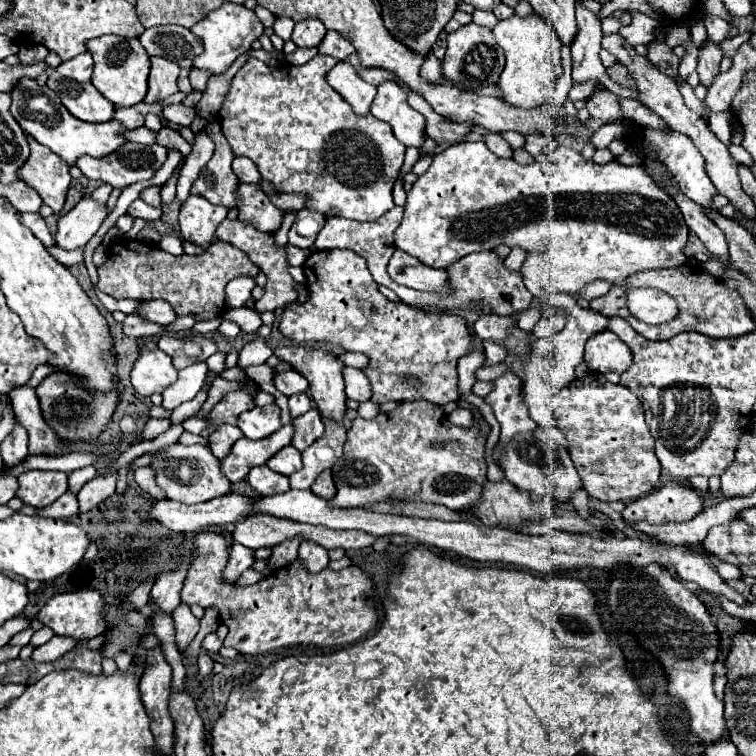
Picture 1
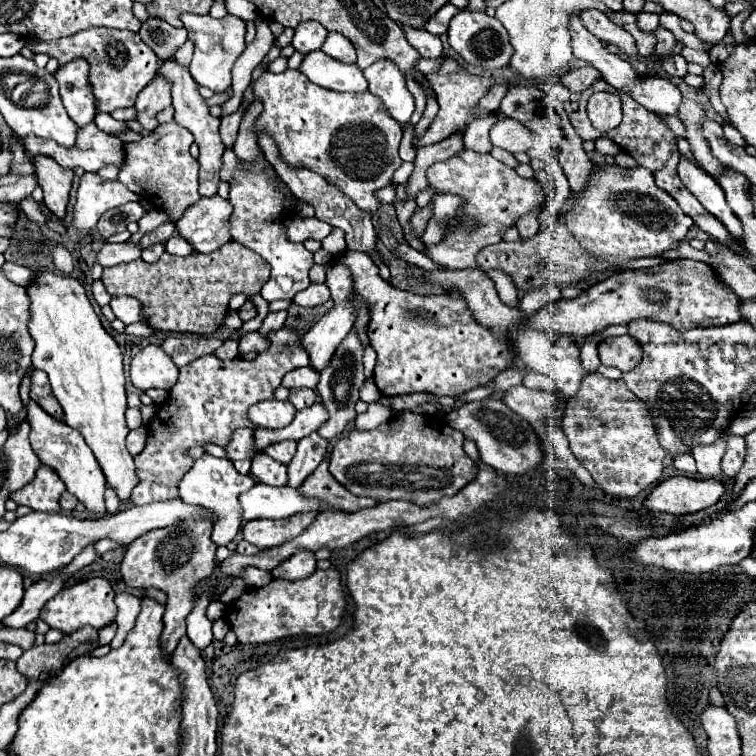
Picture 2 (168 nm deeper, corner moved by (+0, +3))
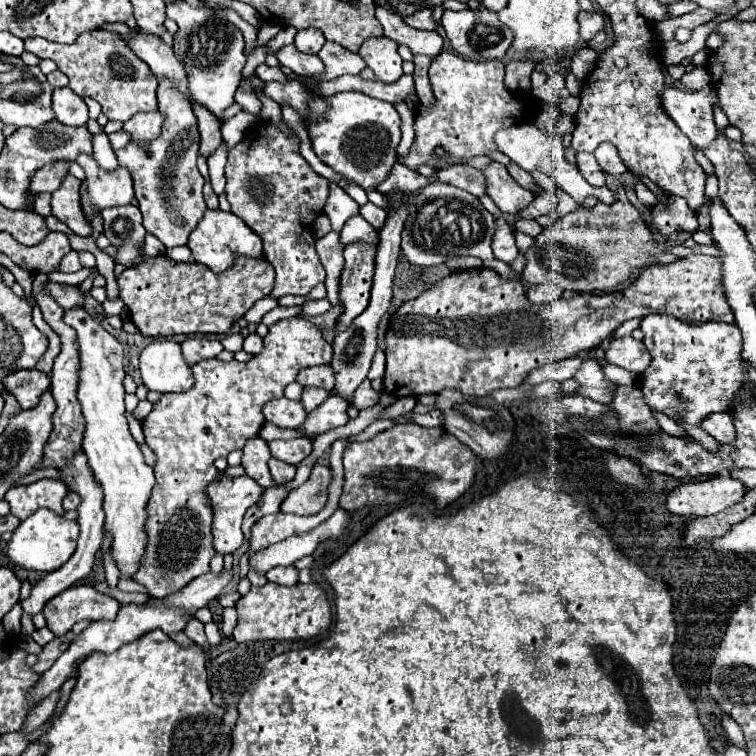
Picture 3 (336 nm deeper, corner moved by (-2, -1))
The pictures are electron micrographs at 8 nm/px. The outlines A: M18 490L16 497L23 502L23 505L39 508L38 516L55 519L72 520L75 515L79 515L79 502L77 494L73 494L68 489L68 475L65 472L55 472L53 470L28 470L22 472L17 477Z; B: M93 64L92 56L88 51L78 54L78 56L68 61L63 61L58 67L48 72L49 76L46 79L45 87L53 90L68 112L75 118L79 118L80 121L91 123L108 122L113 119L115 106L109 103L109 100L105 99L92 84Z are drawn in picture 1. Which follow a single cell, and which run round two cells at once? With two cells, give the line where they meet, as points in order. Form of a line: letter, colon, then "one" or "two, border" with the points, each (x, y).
A: two, border (68, 490), (48, 505), (39, 508)
B: one

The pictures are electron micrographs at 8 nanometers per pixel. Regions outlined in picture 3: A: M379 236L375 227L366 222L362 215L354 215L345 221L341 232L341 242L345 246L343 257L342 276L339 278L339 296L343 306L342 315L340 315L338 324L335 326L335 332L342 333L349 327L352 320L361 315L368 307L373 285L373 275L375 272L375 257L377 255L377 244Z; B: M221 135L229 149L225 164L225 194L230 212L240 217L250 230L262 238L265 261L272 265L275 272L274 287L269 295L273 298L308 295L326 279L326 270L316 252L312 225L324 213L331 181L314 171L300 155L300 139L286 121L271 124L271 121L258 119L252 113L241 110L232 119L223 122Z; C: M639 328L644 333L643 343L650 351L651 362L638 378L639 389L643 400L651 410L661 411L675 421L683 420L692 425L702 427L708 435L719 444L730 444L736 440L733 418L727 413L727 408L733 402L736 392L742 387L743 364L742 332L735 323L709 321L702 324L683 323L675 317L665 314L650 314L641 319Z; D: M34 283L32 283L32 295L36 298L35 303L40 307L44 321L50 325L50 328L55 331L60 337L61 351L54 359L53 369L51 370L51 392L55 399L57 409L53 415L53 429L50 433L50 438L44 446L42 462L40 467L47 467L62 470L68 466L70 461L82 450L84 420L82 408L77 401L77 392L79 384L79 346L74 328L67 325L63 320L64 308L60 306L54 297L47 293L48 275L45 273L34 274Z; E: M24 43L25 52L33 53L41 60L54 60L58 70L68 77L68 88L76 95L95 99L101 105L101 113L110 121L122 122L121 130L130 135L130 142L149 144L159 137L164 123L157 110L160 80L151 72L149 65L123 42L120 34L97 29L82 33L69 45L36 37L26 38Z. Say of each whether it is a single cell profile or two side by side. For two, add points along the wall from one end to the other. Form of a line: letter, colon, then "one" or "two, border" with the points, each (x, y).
A: two, border (375, 243), (357, 240), (349, 242), (345, 246)
B: two, border (258, 119), (243, 135), (229, 150)
C: two, border (726, 412), (711, 412), (699, 426)
D: one
E: two, border (157, 110), (136, 112), (123, 123)

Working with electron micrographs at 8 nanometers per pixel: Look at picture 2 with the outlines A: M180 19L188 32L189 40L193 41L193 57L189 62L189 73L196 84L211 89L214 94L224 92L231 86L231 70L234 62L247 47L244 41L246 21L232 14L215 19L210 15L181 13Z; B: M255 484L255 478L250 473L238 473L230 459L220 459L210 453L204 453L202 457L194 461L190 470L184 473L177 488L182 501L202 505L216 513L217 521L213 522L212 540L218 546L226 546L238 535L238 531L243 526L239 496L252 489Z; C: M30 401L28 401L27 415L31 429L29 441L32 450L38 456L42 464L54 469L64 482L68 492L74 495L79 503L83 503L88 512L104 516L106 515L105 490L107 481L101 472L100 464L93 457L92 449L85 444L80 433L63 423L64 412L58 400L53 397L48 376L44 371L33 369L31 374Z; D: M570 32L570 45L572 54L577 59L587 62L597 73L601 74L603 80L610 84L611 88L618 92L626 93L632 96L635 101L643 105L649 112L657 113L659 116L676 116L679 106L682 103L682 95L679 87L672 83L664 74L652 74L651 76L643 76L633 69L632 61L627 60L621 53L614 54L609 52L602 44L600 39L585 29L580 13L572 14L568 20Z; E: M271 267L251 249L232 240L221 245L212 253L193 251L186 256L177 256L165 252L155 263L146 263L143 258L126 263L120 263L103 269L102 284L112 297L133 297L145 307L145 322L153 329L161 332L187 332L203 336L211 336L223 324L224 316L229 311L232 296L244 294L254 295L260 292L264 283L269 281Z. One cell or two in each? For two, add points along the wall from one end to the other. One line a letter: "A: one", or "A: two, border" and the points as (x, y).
A: one
B: one
C: two, border (31, 399), (54, 418), (62, 422)
D: one
E: one

